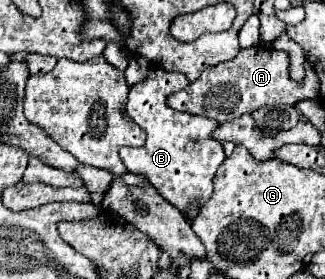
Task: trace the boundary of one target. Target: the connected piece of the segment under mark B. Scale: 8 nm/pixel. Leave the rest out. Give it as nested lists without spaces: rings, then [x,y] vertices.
[[[155,71],[145,81],[137,83],[129,91],[127,99],[127,115],[147,133],[147,141],[143,147],[121,147],[119,157],[125,163],[129,173],[143,175],[157,193],[167,199],[177,209],[185,209],[185,203],[199,201],[199,205],[209,199],[213,193],[213,177],[217,167],[223,163],[225,153],[223,145],[209,139],[213,133],[213,127],[217,127],[217,121],[189,115],[175,111],[167,107],[165,99],[181,91],[187,83],[187,79],[181,73],[167,73],[167,71]]]

